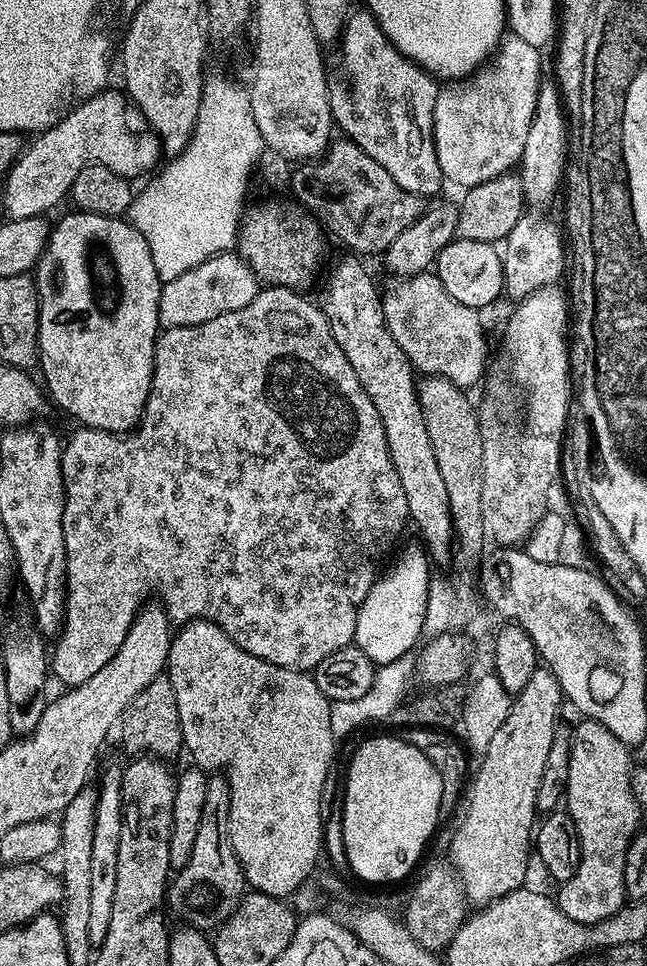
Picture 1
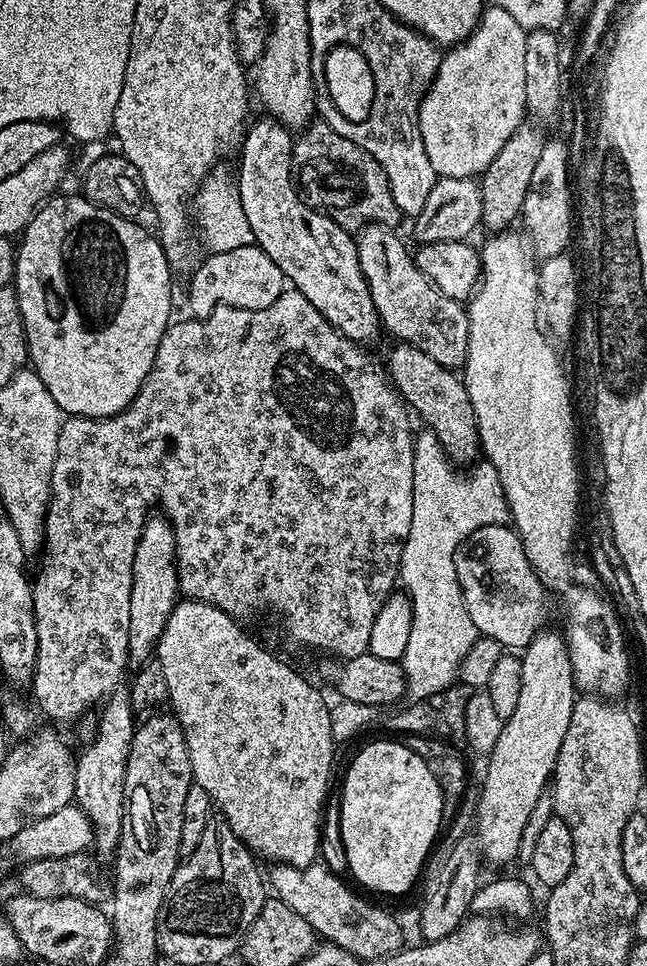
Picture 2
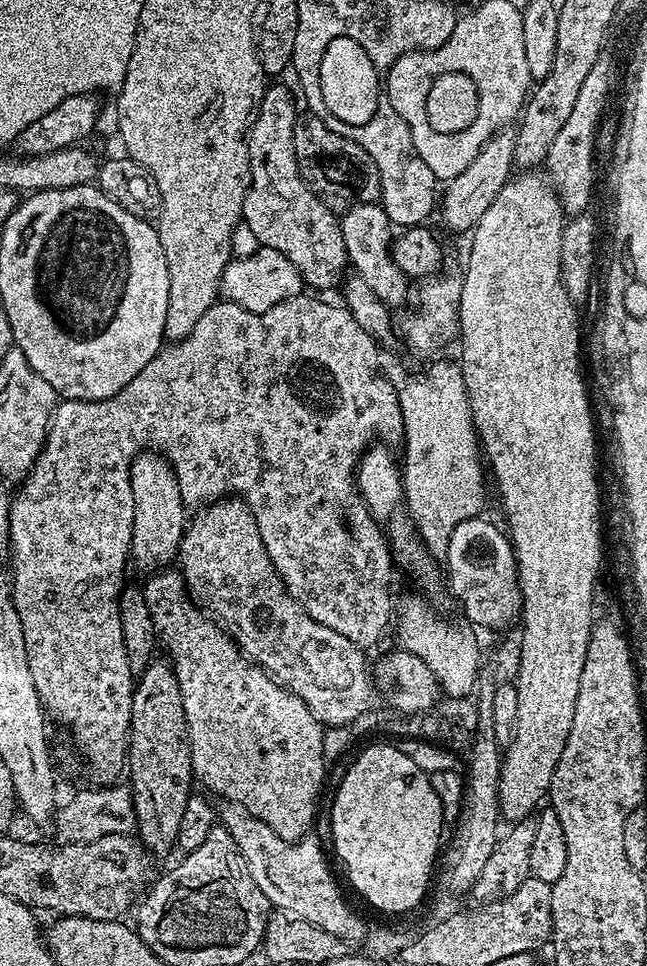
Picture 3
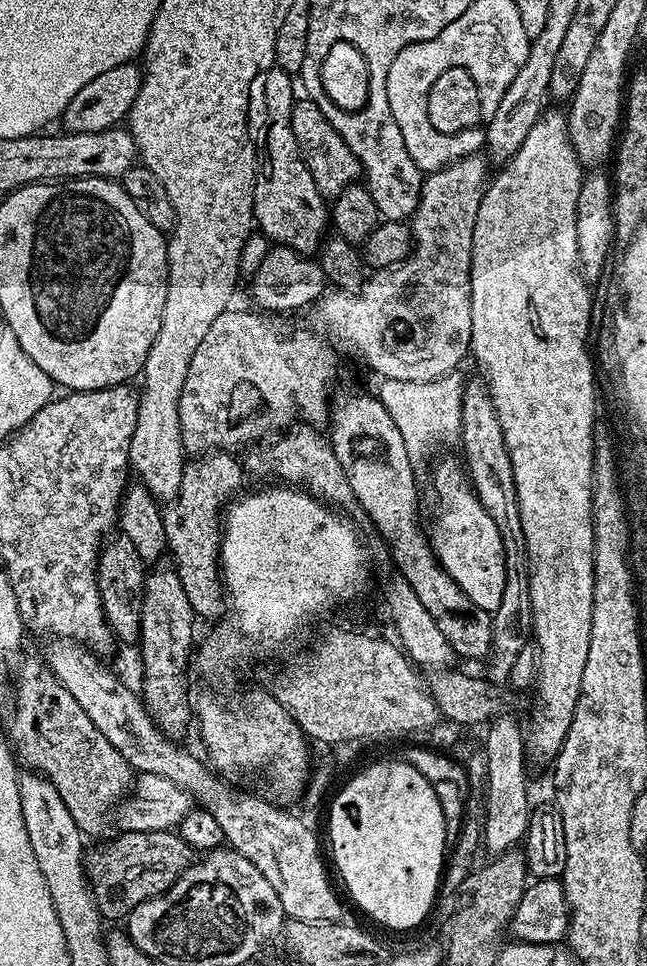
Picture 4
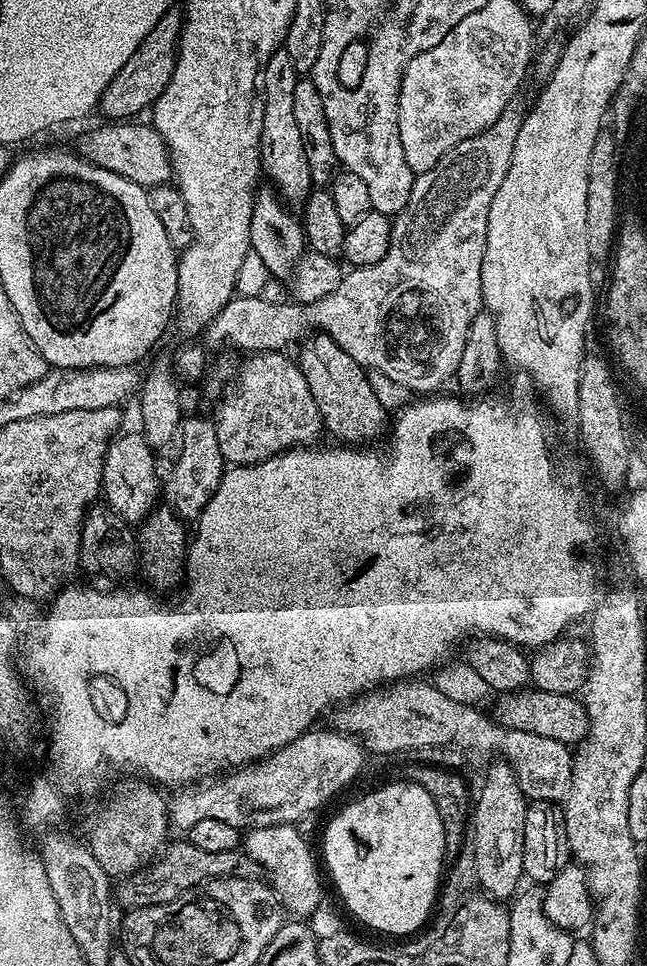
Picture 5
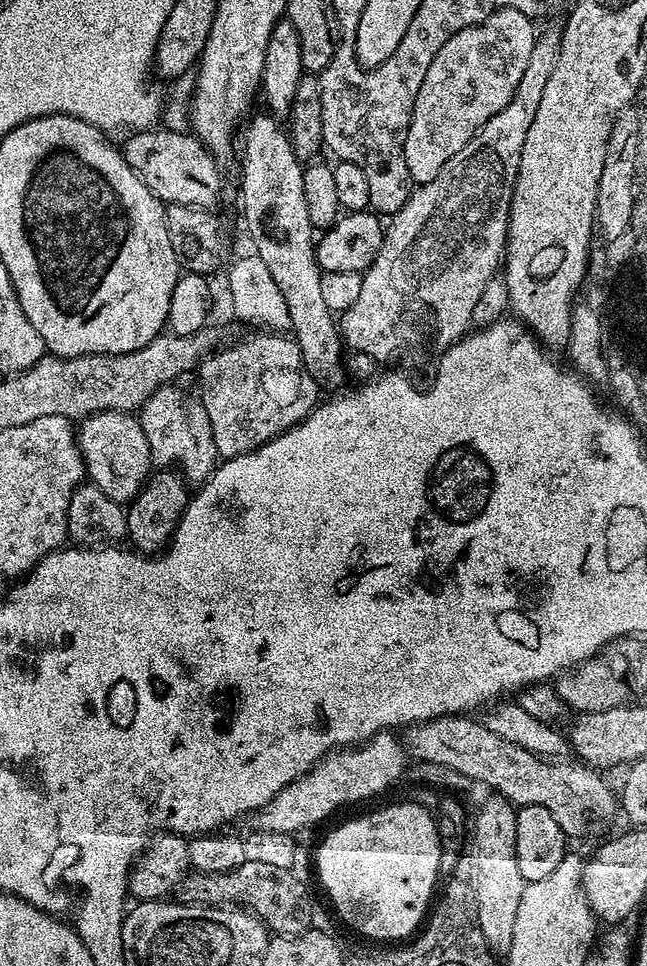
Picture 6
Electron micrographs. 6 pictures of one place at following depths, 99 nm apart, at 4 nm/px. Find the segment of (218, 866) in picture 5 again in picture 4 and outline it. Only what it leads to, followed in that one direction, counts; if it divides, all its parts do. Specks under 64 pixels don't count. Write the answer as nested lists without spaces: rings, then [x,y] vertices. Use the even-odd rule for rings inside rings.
[[[175,831],[166,832],[120,832],[113,844],[100,844],[84,857],[84,871],[88,874],[88,883],[92,885],[92,893],[101,917],[105,921],[123,921],[134,906],[146,902],[150,898],[160,896],[176,879],[194,862],[192,847]]]

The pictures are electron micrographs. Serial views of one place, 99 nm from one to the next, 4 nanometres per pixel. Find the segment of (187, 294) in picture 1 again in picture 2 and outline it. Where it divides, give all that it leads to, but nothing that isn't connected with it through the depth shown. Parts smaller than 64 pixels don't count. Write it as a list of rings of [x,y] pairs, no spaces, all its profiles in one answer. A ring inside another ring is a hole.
[[[257,244],[238,246],[238,250],[213,252],[205,257],[191,273],[192,281],[188,284],[188,308],[193,317],[208,316],[218,306],[266,310],[266,306],[270,306],[270,302],[277,300],[286,290],[282,270],[270,262],[270,258]]]

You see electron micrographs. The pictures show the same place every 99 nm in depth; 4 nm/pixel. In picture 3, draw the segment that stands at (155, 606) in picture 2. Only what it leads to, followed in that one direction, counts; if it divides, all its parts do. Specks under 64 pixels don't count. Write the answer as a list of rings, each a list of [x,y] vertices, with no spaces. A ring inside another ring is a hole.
[[[145,450],[132,459],[130,486],[134,494],[131,559],[140,568],[163,569],[177,559],[186,527],[186,505],[178,490],[178,478],[159,452]]]

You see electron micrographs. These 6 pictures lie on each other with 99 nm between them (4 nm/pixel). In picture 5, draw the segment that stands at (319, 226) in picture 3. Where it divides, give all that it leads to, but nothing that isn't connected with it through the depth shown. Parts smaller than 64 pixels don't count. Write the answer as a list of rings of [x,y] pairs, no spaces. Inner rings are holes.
[[[277,50],[270,59],[264,63],[262,73],[262,107],[258,112],[260,125],[260,167],[263,175],[273,189],[285,202],[304,202],[314,185],[310,178],[310,166],[306,163],[306,150],[302,150],[302,134],[298,134],[298,126],[294,119],[294,86],[298,79],[298,73],[290,54],[283,50]]]

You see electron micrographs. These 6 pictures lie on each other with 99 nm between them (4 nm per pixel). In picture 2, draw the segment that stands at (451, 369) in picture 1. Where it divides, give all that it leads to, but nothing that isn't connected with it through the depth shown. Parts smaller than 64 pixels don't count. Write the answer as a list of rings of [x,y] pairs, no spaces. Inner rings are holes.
[[[368,224],[360,229],[356,236],[358,262],[362,266],[362,274],[366,278],[366,286],[370,286],[370,298],[374,298],[374,306],[380,315],[380,322],[385,333],[389,332],[402,344],[417,347],[423,353],[434,358],[441,366],[460,370],[463,369],[464,359],[468,356],[468,339],[470,326],[465,305],[458,300],[446,298],[446,294],[439,292],[418,270],[413,253],[395,236],[393,229],[386,224]]]

